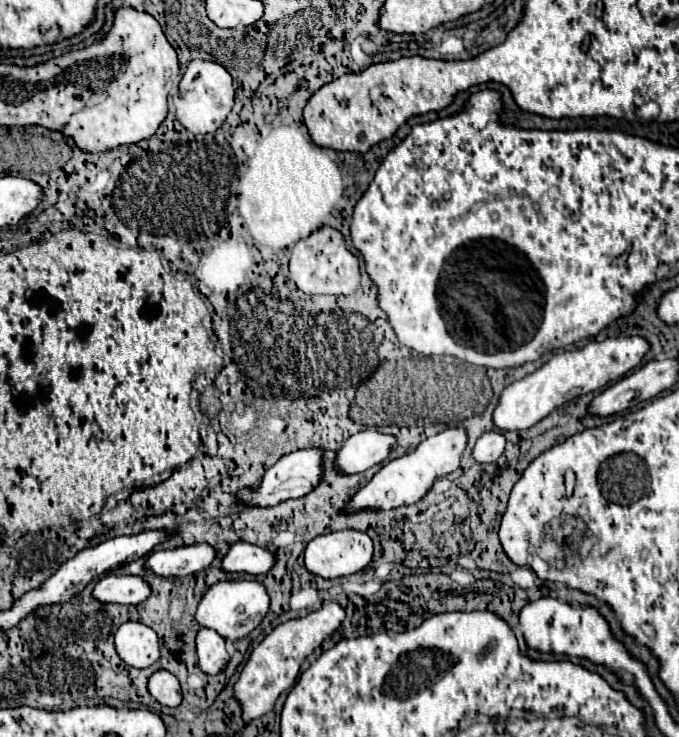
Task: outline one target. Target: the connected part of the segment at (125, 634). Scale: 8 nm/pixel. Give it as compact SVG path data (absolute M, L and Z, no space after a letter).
M124 622L116 630L116 650L134 668L148 668L160 658L156 632L142 622Z

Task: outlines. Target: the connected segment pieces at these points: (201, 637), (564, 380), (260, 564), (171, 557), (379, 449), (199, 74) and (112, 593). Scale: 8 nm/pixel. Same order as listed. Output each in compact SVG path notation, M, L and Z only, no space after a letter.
M200 628L196 636L198 664L206 674L218 674L230 660L224 638L210 628Z
M632 336L632 338L606 338L604 342L586 344L580 350L556 354L534 374L528 374L522 380L512 382L500 394L492 414L492 422L500 432L528 430L534 424L538 424L542 418L546 418L554 408L562 406L564 402L570 402L572 398L584 396L598 388L604 388L606 384L622 378L626 372L630 372L640 364L648 348L650 346L644 338Z
M248 542L234 544L226 554L226 558L222 560L222 568L226 572L248 572L248 574L264 574L274 564L276 564L276 554Z
M206 542L156 550L148 556L146 570L152 570L160 576L188 576L210 566L214 558L216 558L216 548Z
M362 430L350 436L336 452L334 470L340 474L360 474L380 462L390 454L394 436L380 434L376 430Z
M192 60L178 84L178 92L174 94L176 118L182 122L182 126L188 128L192 134L216 132L230 114L232 104L234 104L234 86L230 72L218 62Z
M104 576L96 588L94 598L100 602L116 602L116 604L140 604L152 594L150 584L142 576Z

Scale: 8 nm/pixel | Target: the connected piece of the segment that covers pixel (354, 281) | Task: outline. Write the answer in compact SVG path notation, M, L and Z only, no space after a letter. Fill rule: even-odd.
M320 228L306 240L298 240L290 256L290 278L306 294L354 294L360 282L358 260L344 246L342 234L334 228Z

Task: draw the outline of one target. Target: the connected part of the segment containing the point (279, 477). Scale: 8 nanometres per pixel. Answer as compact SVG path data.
M320 448L296 450L292 454L282 456L274 466L270 466L256 488L240 488L236 492L236 502L244 506L254 506L254 508L268 508L290 498L302 498L312 488L318 486L320 474L322 474L322 450Z

